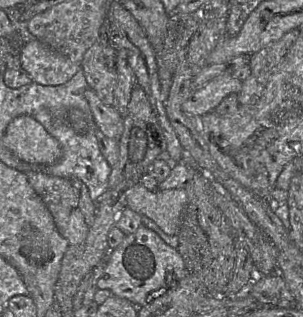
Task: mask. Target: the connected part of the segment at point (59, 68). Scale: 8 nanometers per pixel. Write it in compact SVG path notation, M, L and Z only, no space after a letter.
M37 39L22 46L20 58L21 68L34 83L44 86L68 82L81 66Z

